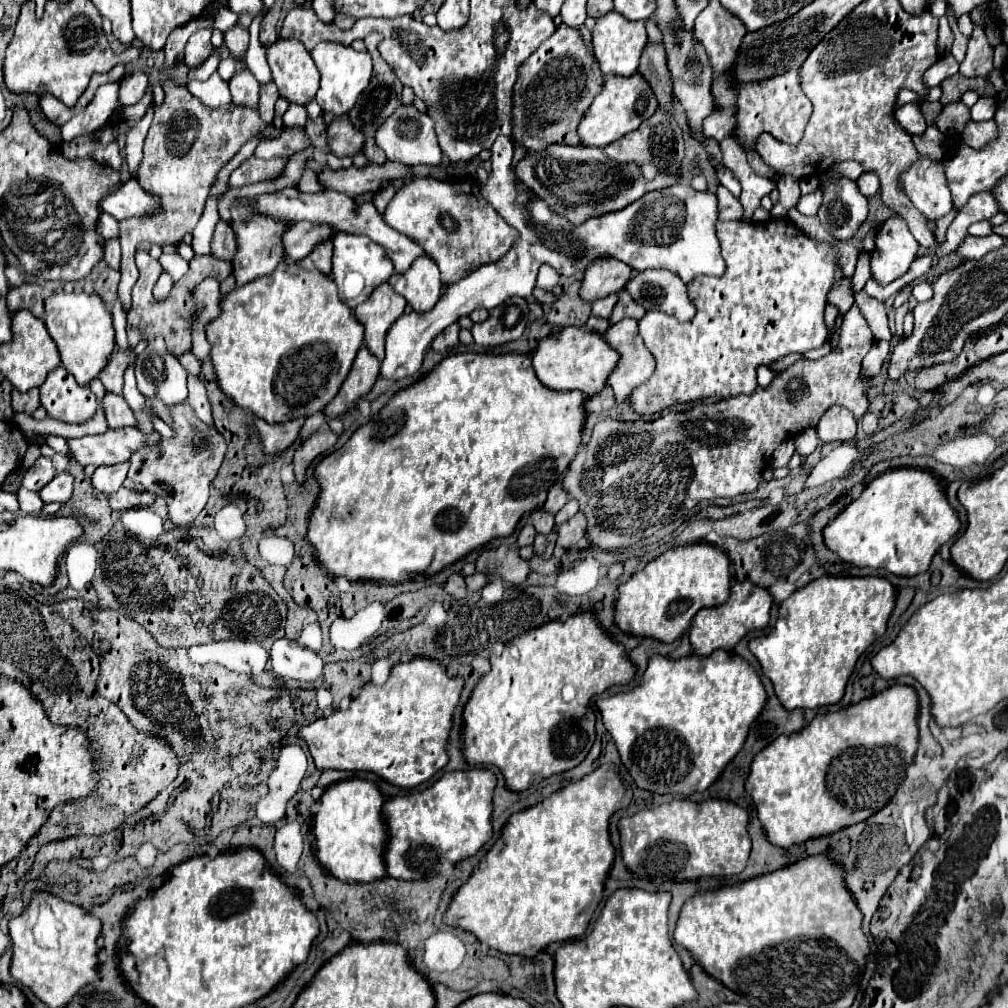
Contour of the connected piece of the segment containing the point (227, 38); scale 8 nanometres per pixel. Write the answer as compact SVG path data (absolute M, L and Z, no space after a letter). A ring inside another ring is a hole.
M236 22L230 30L224 32L224 42L232 50L232 56L234 58L244 58L246 48L248 48L248 38L250 38L248 28L240 26L240 22Z

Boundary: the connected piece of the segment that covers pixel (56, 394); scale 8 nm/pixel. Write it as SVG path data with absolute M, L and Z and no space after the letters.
M58 366L46 376L40 386L40 396L48 416L62 422L86 422L98 408L98 400L90 386L78 386L74 376L64 366Z

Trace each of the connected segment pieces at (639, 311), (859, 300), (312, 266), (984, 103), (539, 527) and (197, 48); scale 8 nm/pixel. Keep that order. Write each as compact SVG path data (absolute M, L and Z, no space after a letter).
M622 290L622 292L618 294L618 302L616 302L614 310L612 310L610 324L616 324L616 322L620 322L620 320L624 320L624 318L640 320L644 314L646 314L646 310L644 310L640 304L636 304L626 290Z
M864 290L856 292L856 294L854 294L854 300L856 300L856 304L860 306L862 316L866 318L874 339L877 341L890 341L892 334L889 329L884 302L874 300L874 298L868 296Z
M324 242L314 248L312 254L298 262L306 270L320 270L324 274L332 272L332 242Z
M978 98L978 102L970 108L970 116L972 116L974 122L992 120L994 108L996 108L996 100L994 98Z
M542 508L534 510L530 514L530 520L532 520L532 524L534 524L534 528L536 528L538 534L548 534L554 528L554 516L546 514L546 510L542 510Z
M202 28L198 32L194 32L186 44L186 66L188 68L196 68L198 64L202 64L212 52L214 52L214 46L210 42L210 36L212 36L212 30L210 28Z

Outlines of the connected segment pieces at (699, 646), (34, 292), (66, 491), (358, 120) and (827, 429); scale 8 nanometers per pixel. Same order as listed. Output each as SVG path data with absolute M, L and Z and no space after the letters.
M734 582L730 586L730 598L722 606L712 606L708 610L700 610L696 618L690 624L690 644L694 654L708 656L714 650L732 650L744 634L750 630L762 630L770 620L770 608L772 608L772 596L766 588L760 588L752 582Z
M20 284L10 288L8 292L8 310L16 312L16 310L30 310L36 318L42 318L44 314L44 298L42 298L42 288L38 284Z
M60 472L38 492L38 496L44 502L60 502L60 504L64 504L72 496L72 484L74 484L74 478L68 472Z
M370 34L370 36L364 38L364 42L366 42L368 52L372 54L372 60L374 60L374 76L372 76L372 80L370 80L370 86L360 94L358 102L356 102L354 108L350 110L350 120L352 120L354 126L356 126L358 130L362 130L364 136L366 136L364 156L368 158L368 162L382 164L382 162L386 162L386 154L382 154L382 150L378 150L378 146L376 146L376 142L374 142L374 134L376 134L378 126L380 126L398 106L402 106L402 98L400 98L400 96L402 96L402 84L398 82L396 74L390 70L390 66L384 62L384 58L380 56L380 52L378 52L378 48L376 48L376 44L380 42L380 34Z
M832 406L832 410L820 418L816 430L822 442L848 442L856 436L858 422L846 408Z

